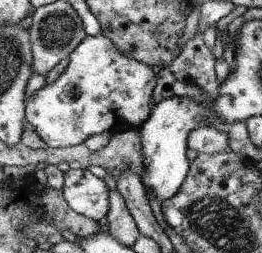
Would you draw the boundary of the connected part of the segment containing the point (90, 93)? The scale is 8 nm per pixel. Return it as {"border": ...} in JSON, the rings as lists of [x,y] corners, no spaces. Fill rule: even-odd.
{"border":[[[103,34],[86,35],[70,53],[70,63],[65,71],[55,81],[45,84],[26,99],[26,123],[32,126],[49,147],[73,147],[85,142],[91,135],[115,132],[125,126],[139,129],[154,107],[156,78],[151,66],[121,54],[117,46]]]}

